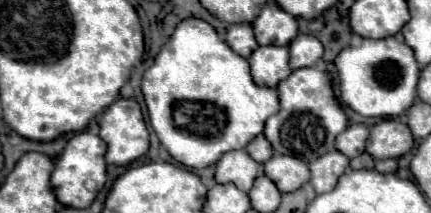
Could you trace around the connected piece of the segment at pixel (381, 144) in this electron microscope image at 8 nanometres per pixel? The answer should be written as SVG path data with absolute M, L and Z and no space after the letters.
M381 120L371 128L371 136L367 140L367 152L375 160L383 158L401 158L411 152L415 138L407 124L399 120Z

